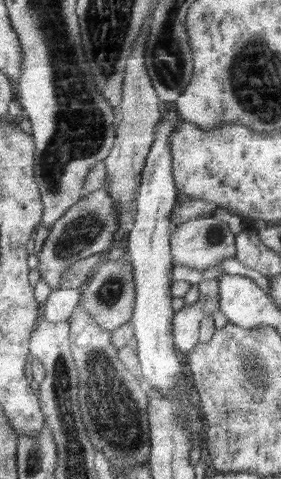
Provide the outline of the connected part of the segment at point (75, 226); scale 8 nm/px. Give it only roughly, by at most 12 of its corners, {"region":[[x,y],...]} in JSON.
{"region":[[107,185],[53,225],[37,255],[52,290],[77,261],[112,248],[120,227]]}

